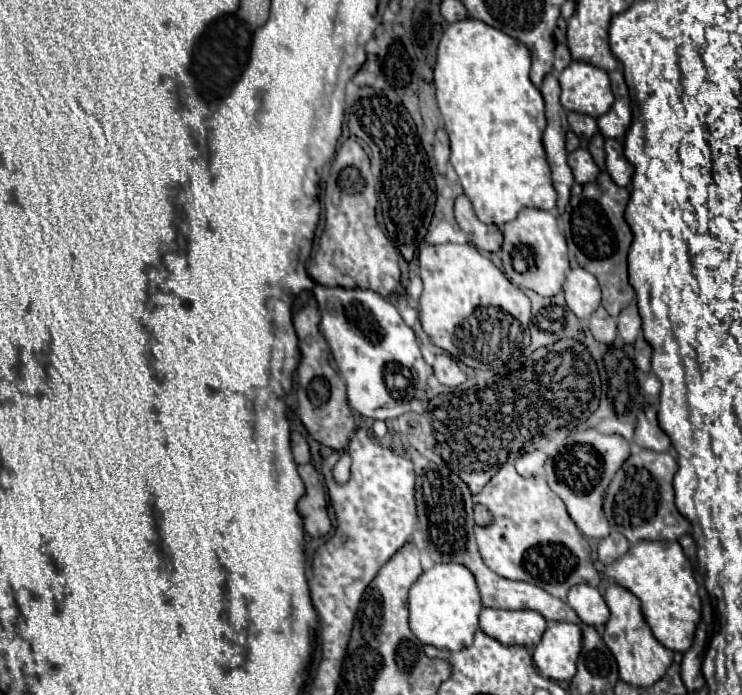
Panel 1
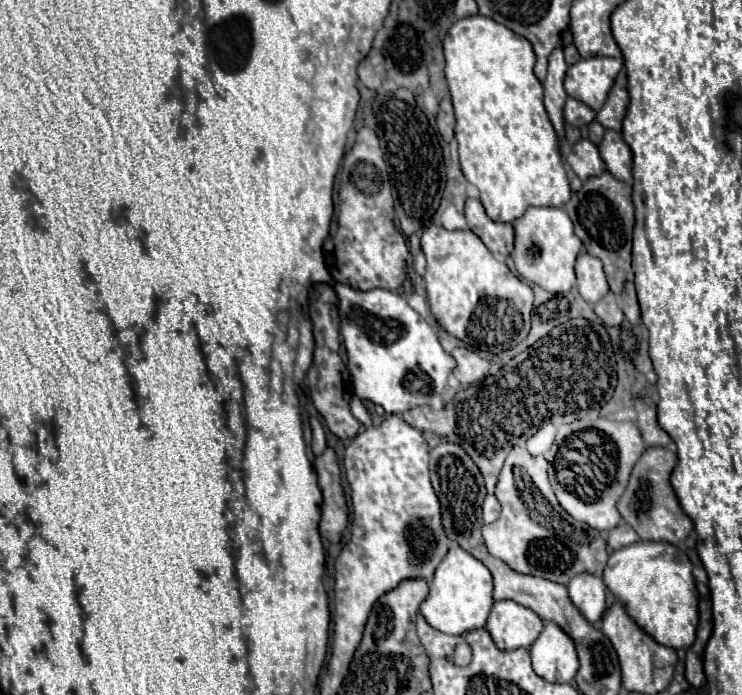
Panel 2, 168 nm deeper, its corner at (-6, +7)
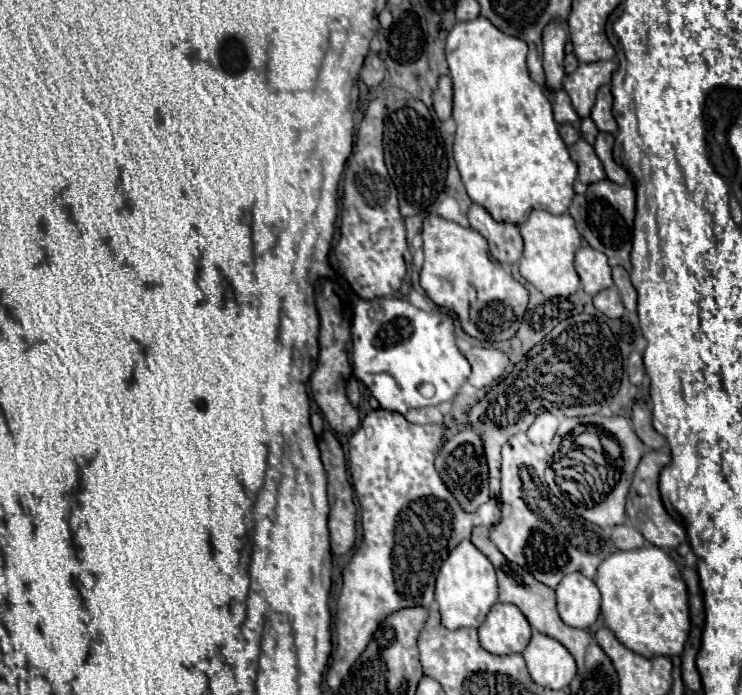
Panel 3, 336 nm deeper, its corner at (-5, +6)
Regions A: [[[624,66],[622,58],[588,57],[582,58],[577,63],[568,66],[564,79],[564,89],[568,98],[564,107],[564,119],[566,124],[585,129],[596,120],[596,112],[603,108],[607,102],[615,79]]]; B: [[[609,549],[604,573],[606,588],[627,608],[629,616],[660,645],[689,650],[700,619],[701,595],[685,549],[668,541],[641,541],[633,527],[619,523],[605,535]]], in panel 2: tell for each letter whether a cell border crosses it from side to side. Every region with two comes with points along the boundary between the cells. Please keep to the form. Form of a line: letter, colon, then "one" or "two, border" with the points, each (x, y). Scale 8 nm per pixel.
A: two, border (568, 98), (571, 97), (584, 102), (595, 112)
B: two, border (639, 540), (624, 546), (609, 551)

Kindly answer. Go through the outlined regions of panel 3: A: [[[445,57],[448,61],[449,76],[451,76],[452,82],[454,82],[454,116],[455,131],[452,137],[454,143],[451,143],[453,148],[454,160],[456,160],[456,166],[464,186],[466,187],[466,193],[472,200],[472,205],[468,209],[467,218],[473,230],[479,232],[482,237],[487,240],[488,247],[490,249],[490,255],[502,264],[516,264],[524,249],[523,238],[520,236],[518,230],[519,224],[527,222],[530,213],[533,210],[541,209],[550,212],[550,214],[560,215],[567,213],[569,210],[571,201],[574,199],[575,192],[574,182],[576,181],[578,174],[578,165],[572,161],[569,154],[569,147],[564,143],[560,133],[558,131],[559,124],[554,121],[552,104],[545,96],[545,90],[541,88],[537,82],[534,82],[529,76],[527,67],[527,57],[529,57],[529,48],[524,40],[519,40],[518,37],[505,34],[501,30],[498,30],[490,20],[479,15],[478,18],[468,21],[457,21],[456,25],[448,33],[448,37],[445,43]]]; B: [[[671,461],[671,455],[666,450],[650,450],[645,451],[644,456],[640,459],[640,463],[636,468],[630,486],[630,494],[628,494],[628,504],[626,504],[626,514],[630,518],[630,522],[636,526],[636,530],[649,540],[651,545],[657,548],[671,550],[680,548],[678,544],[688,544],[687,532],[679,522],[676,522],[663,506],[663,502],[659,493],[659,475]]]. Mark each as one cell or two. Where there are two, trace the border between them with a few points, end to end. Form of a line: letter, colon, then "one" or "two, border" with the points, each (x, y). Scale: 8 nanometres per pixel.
A: two, border (472, 203), (481, 205), (498, 221), (516, 224)
B: one

